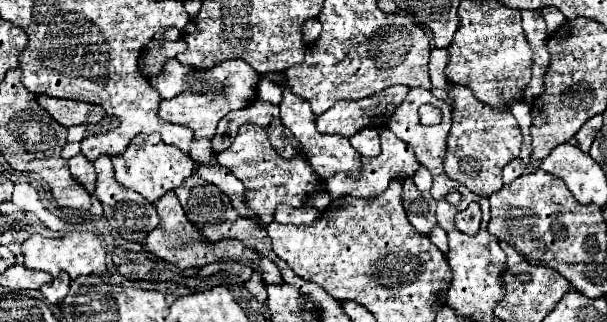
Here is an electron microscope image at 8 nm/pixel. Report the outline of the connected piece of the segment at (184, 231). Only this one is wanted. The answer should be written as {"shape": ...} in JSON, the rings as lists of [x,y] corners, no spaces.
{"shape":[[[168,191],[168,195],[162,195],[158,201],[156,201],[156,209],[158,209],[158,217],[160,217],[160,223],[156,229],[150,231],[146,243],[144,243],[144,249],[154,253],[156,257],[168,261],[168,263],[174,263],[176,267],[180,269],[186,269],[186,267],[204,267],[208,263],[214,263],[214,261],[220,261],[220,259],[248,259],[252,263],[260,263],[260,269],[262,269],[262,279],[264,283],[282,283],[282,275],[278,271],[278,267],[266,259],[266,257],[260,257],[258,253],[250,251],[248,247],[244,247],[240,241],[232,241],[232,239],[222,239],[218,243],[208,243],[198,231],[196,227],[186,219],[186,213],[182,211],[180,207],[180,201],[176,199],[176,193],[174,191]]]}

